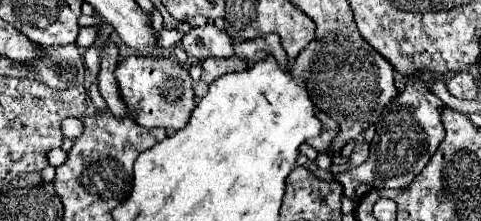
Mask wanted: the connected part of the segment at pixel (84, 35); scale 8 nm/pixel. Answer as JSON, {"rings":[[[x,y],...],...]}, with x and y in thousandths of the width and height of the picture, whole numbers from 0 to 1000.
{"rings":[[[179,118],[179,127],[166,136],[158,199],[170,208],[170,217],[183,217],[195,181],[200,181],[200,127],[195,127],[195,118]]]}

